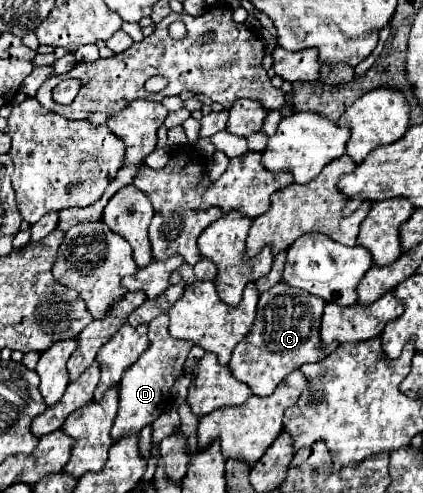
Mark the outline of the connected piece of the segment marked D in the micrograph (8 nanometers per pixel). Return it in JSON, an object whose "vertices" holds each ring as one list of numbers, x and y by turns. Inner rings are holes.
{"vertices":[[161,313,159,317,155,317,149,323,149,341,151,345,145,349,143,357,139,357,139,361,135,361,121,377,119,383,119,411,111,429,111,437,119,439,123,435,129,433,139,433,145,425,153,423,155,417,159,417,159,413,163,413,163,409,167,409,173,401,171,395,171,387,175,385,177,377,183,373,183,365,185,359,193,347,191,341,183,341,183,339,173,339,169,335,169,315]]}

